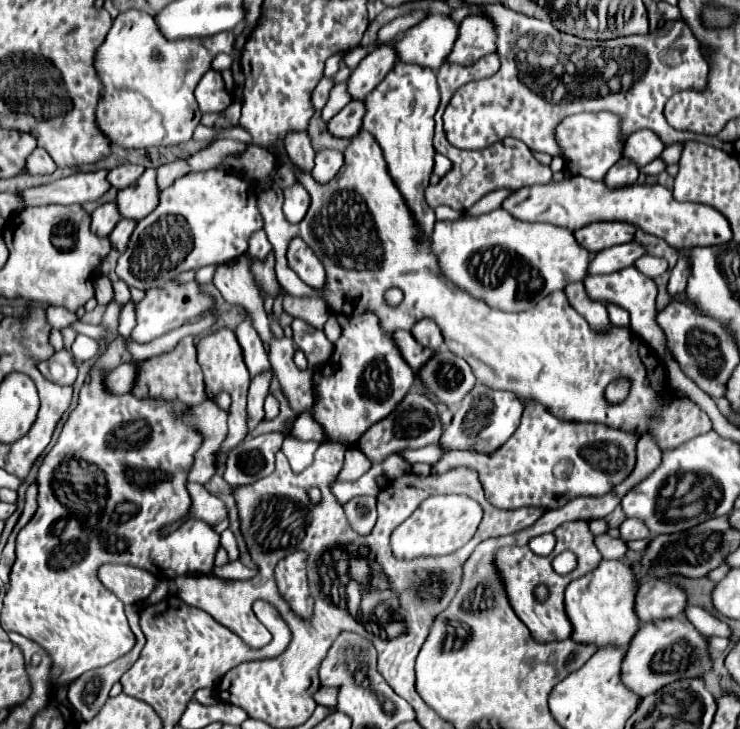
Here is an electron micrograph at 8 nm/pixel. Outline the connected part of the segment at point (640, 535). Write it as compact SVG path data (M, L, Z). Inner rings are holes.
M625 519L621 525L619 525L619 533L621 533L621 539L625 541L633 541L633 539L647 539L651 533L649 529L643 525L643 521L639 519Z

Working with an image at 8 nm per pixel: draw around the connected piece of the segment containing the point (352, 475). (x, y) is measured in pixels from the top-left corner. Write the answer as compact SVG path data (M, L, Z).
M349 449L345 453L345 465L337 475L337 481L355 481L359 479L367 469L371 467L371 463L367 463L367 457L363 453L359 453L359 449Z

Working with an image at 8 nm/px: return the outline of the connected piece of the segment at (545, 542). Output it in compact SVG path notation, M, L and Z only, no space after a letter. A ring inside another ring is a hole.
M547 533L532 538L528 542L528 547L537 555L547 556L553 550L555 543L555 536L552 533Z

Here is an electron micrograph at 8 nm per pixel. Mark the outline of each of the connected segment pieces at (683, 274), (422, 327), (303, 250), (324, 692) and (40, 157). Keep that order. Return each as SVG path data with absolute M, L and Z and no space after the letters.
M679 257L677 265L675 265L673 271L671 271L669 285L667 285L667 293L669 293L671 297L677 297L679 293L685 291L687 275L689 275L689 263L687 263L687 257Z
M421 319L419 323L413 325L411 329L415 341L427 349L433 349L437 351L441 345L443 345L443 337L441 337L441 331L439 327L435 327L435 323L431 323L431 319Z
M293 239L287 251L289 267L311 287L323 287L325 283L325 269L323 263L315 257L315 253L301 241Z
M321 687L321 689L315 693L315 701L317 701L319 705L335 707L337 695L339 695L339 689L335 689L335 687Z
M37 147L27 157L27 163L25 163L25 173L29 173L29 175L51 175L55 169L57 169L55 161L41 147Z

